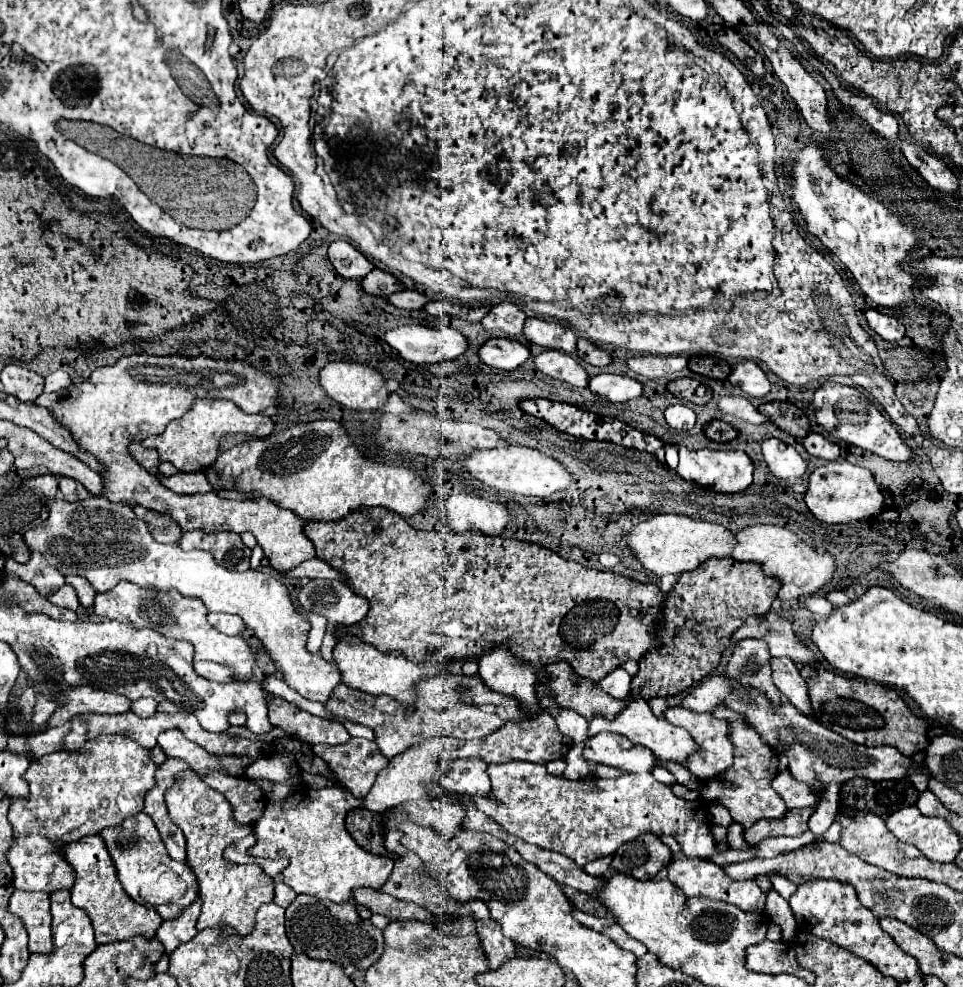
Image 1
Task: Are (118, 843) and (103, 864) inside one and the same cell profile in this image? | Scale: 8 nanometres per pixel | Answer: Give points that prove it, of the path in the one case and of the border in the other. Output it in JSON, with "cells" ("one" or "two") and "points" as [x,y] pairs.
{"cells":"two","points":[[100,834],[100,838],[105,840],[109,855],[113,859],[123,889],[137,903],[156,908],[160,918],[162,918]]}

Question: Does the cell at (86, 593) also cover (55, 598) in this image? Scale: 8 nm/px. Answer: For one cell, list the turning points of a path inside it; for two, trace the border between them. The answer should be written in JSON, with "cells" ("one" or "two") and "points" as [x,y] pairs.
{"cells":"two","points":[[66,584],[72,585],[75,588],[76,594],[78,595],[80,601],[80,606]]}

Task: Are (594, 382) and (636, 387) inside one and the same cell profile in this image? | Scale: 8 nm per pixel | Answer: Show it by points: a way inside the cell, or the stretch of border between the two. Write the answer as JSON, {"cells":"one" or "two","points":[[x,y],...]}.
{"cells":"one","points":[[615,389]]}

